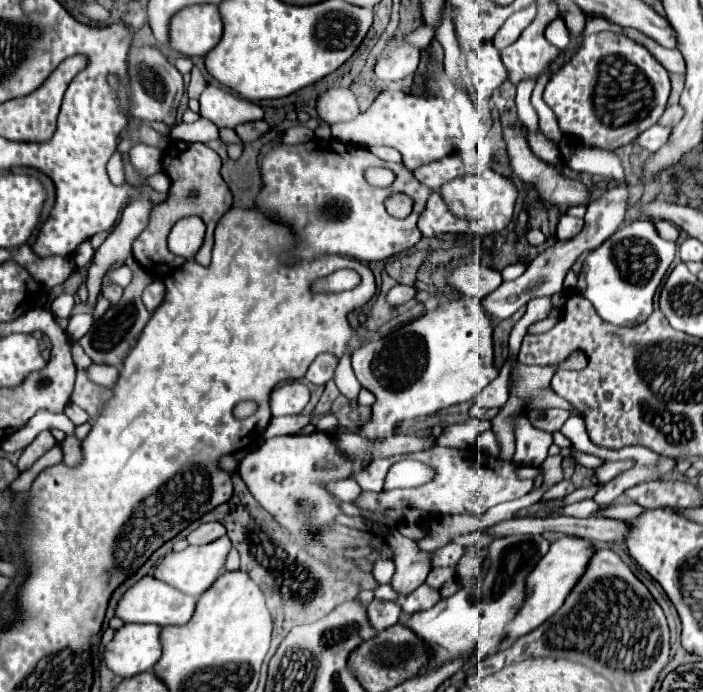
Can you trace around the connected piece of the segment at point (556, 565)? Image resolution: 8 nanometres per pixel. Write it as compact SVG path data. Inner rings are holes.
M564 536L550 546L550 550L544 554L544 558L540 558L536 568L526 576L526 600L522 602L516 616L506 626L506 636L504 636L506 640L516 640L516 638L532 632L544 620L548 620L556 612L556 608L560 608L564 604L566 596L570 594L570 590L574 588L574 584L578 582L578 578L584 574L584 570L588 566L588 560L594 552L592 546L594 546L592 542L574 538L574 536Z

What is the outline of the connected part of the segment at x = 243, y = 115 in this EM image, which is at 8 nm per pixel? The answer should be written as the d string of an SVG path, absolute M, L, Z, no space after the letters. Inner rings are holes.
M210 84L200 96L200 116L218 128L236 128L238 124L260 120L264 112L258 104Z

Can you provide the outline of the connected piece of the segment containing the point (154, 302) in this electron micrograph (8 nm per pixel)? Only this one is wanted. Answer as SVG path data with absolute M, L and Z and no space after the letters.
M154 280L152 284L148 284L142 300L144 300L148 312L154 312L160 306L160 302L164 300L164 284L160 280Z

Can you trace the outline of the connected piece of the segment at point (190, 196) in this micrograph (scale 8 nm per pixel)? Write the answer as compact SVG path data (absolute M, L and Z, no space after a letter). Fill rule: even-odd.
M170 140L164 150L162 168L164 168L166 176L170 178L170 196L164 204L152 208L148 228L144 228L144 232L140 232L140 236L132 242L132 252L134 252L136 262L152 278L168 278L174 270L178 270L182 266L184 260L168 250L166 238L168 238L168 232L172 230L172 226L184 216L200 216L206 224L206 236L197 253L197 262L208 266L211 261L212 244L214 244L212 242L214 228L216 228L218 220L224 216L224 212L232 206L232 194L220 176L220 156L206 144Z

